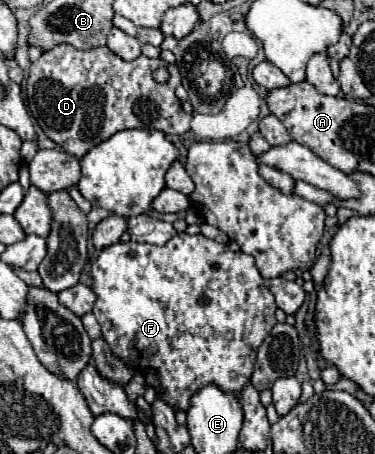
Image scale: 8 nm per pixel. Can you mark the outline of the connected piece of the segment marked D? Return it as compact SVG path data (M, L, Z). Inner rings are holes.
M59 44L47 50L31 64L27 78L27 102L41 130L67 154L85 156L93 146L127 128L151 128L163 134L189 132L191 116L183 112L175 88L181 84L179 68L161 58L139 56L131 62L121 60L107 46L91 50L75 50L69 44ZM157 68L169 70L169 80L159 84L151 72Z

